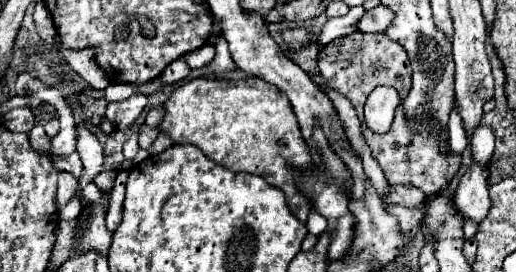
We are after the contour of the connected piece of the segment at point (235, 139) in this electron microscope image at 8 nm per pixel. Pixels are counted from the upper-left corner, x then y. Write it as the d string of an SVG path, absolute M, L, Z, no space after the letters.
M251 76L243 80L195 78L175 88L163 102L163 118L159 130L175 144L195 144L207 158L233 172L251 172L283 190L289 210L307 222L311 208L295 188L289 166L311 168L313 158L305 144L291 104L269 82Z

